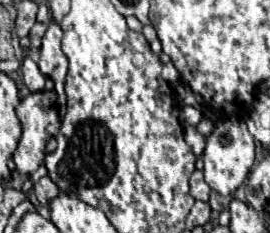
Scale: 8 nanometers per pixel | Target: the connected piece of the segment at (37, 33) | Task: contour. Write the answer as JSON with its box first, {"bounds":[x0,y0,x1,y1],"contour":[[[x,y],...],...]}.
{"bounds":[29,23,49,49],"contour":[[[35,23],[35,25],[33,25],[33,29],[31,29],[31,33],[29,33],[29,39],[31,39],[31,45],[33,45],[35,49],[41,47],[41,39],[43,39],[47,27],[49,27],[49,23]]]}

